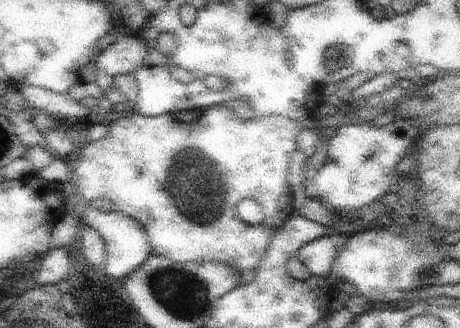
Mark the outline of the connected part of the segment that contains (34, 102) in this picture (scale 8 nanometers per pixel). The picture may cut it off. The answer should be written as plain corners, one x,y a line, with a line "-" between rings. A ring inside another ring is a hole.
22,84
18,86
18,90
28,100
34,112
44,112
62,118
75,116
91,120
90,116
98,110
84,106
82,102
68,96
67,93
57,93
44,87

